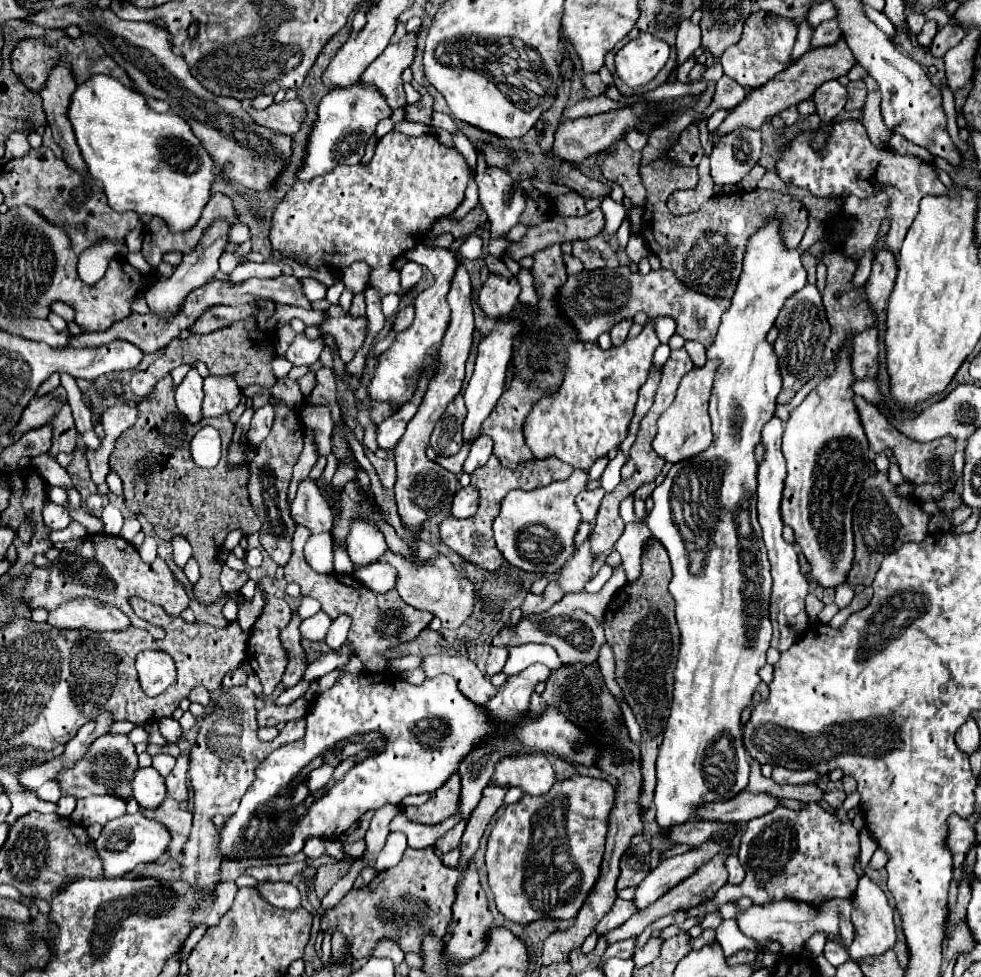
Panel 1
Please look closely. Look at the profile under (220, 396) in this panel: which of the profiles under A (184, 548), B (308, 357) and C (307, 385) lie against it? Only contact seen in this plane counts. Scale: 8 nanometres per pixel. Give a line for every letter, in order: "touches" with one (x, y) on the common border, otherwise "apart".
A: apart
B: apart
C: apart

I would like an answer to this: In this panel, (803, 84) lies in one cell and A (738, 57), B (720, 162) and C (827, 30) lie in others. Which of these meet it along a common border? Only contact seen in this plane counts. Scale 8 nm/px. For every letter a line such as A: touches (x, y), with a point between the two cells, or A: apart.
A: touches (771, 78)
B: touches (736, 128)
C: touches (827, 44)

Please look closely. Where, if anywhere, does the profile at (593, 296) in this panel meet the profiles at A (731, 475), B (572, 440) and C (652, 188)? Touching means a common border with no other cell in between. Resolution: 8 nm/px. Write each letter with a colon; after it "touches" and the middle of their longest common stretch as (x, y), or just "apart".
A: touches (719, 324)
B: touches (586, 341)
C: touches (692, 288)

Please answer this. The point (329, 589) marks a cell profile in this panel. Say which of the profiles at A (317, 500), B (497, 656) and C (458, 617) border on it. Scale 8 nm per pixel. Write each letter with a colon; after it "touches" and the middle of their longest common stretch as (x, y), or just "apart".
A: touches (305, 527)
B: apart
C: touches (412, 606)

